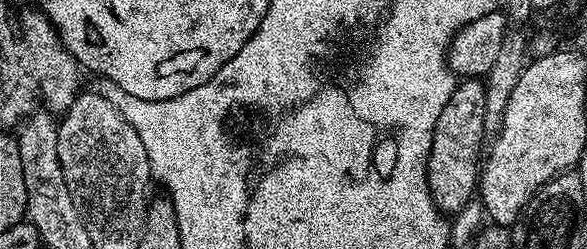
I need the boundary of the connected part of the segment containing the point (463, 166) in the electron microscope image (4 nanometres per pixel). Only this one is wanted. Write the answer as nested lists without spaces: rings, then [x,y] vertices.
[[[462,78],[451,93],[451,101],[443,105],[439,121],[435,121],[431,153],[427,161],[427,181],[435,205],[446,217],[459,214],[474,198],[479,187],[479,164],[483,159],[483,144],[487,139],[484,129],[484,95],[485,84],[480,78]]]

